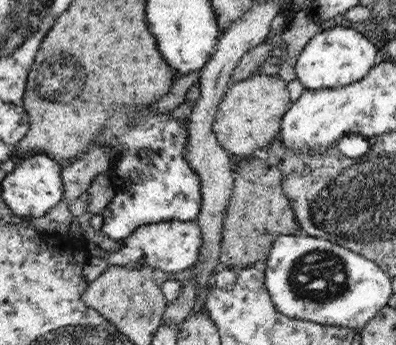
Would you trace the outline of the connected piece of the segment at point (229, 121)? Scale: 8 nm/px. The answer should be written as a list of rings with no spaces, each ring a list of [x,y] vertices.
[[[256,73],[235,84],[231,84],[216,114],[213,129],[226,151],[242,155],[244,159],[252,157],[257,148],[269,148],[271,140],[279,132],[281,116],[291,102],[287,81],[278,75]]]

